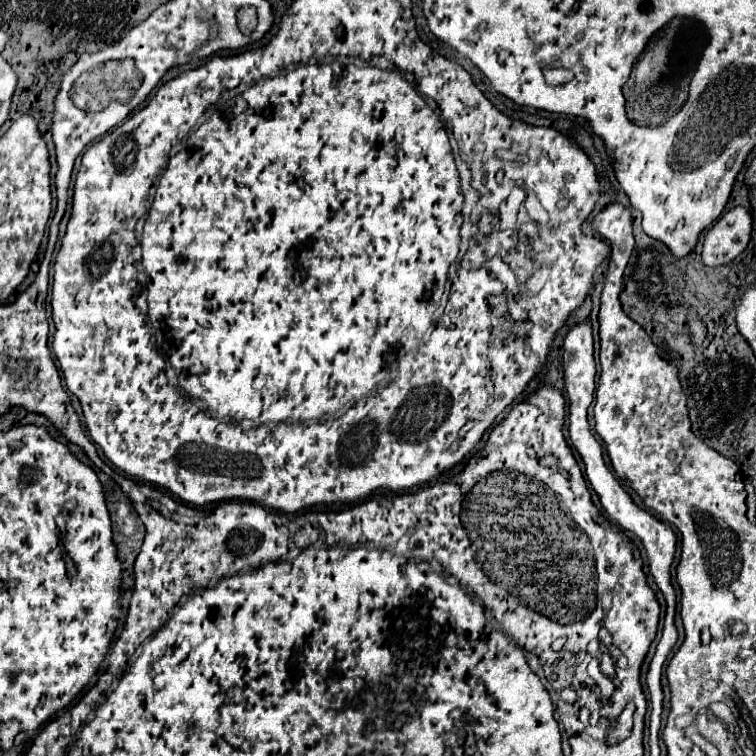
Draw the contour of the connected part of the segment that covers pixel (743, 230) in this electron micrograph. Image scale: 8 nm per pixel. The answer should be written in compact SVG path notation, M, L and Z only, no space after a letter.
M734 206L724 212L704 236L702 262L706 266L722 266L732 262L750 242L752 214L744 206Z

